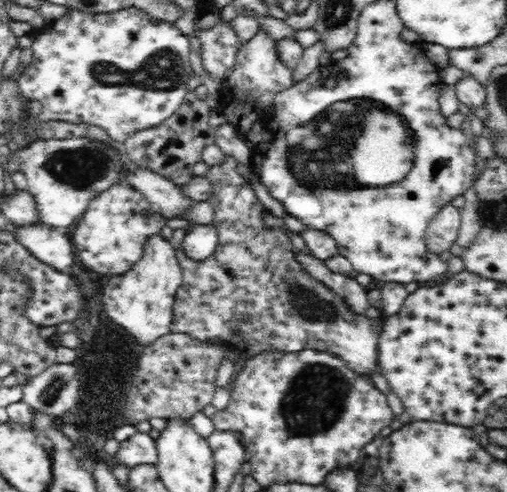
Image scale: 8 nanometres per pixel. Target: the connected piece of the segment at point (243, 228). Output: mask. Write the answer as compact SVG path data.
M225 157L217 166L210 167L208 177L214 185L214 195L210 206L215 211L213 225L219 228L219 246L199 270L195 264L181 264L182 284L175 292L169 330L185 333L191 338L206 342L207 339L222 339L228 347L233 347L242 357L251 357L264 349L281 349L298 352L306 349L326 351L343 359L350 370L370 375L381 373L379 339L382 334L383 319L368 318L363 312L355 312L345 298L339 297L333 289L310 277L293 258L294 246L289 236L277 227L265 226L264 205L257 199L253 189L236 171L236 160Z

